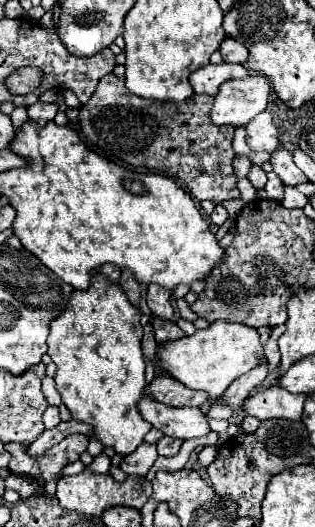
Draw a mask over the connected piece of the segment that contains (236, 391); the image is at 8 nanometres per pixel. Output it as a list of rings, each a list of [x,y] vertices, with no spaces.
[[[263,357],[263,363],[259,363],[259,367],[255,367],[255,371],[249,371],[247,375],[241,375],[239,379],[235,379],[227,391],[223,393],[223,401],[227,405],[231,405],[233,411],[241,409],[241,403],[245,397],[249,397],[249,393],[263,383],[263,379],[267,377],[267,357]]]

